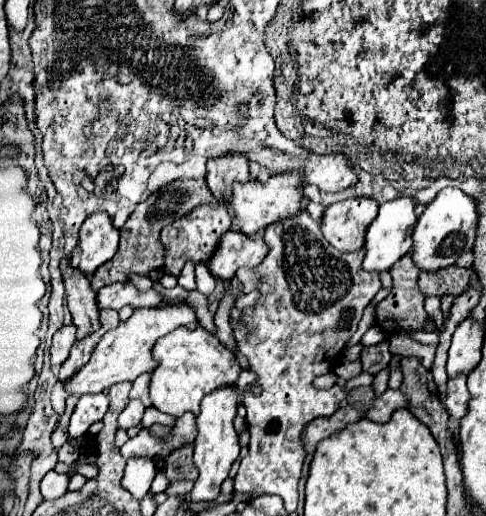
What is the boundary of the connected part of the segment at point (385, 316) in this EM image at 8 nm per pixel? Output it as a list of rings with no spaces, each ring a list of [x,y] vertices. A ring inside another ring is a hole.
[[[413,251],[391,267],[393,289],[389,297],[377,303],[377,325],[389,335],[395,331],[419,331],[429,319],[423,309],[423,293],[417,287],[417,267],[411,255]]]

